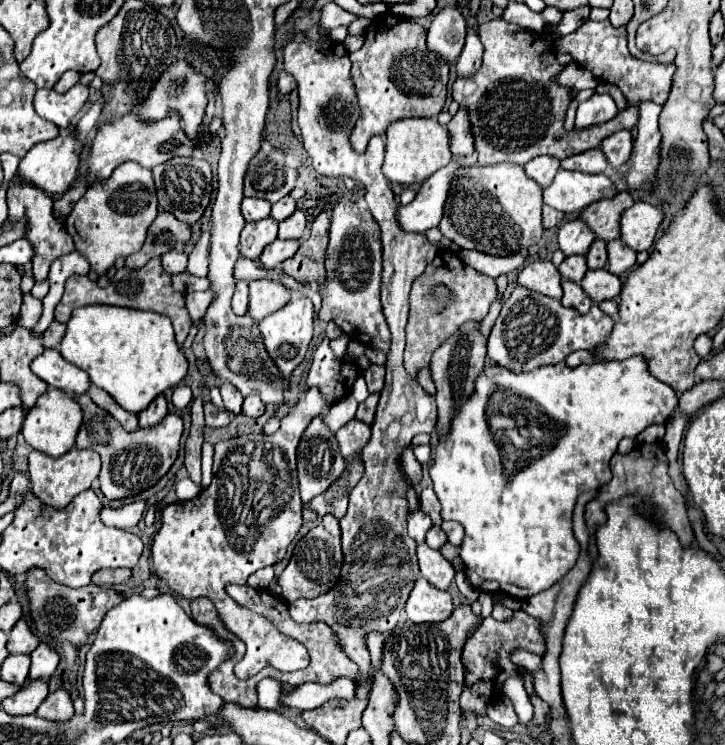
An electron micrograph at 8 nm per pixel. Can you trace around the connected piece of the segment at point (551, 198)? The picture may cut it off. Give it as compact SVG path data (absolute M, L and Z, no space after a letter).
M560 169L552 185L544 189L544 205L562 213L580 213L590 203L616 195L612 181L606 175L588 175Z

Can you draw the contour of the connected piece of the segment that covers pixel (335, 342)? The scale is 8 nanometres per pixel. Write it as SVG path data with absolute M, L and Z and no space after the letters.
M344 333L340 335L340 337L336 337L336 339L332 339L330 341L330 347L332 347L332 351L338 355L338 357L344 357L344 353L346 353L346 347L348 347L348 343L350 343L352 339L350 337L346 337Z

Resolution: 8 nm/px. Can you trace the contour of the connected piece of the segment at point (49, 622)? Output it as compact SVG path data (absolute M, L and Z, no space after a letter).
M32 569L26 573L26 589L28 589L30 613L32 613L32 621L36 625L36 633L44 641L54 641L54 637L60 635L60 637L72 641L76 647L80 647L82 637L88 637L90 631L98 629L104 615L122 601L122 595L110 587L88 585L88 587L72 589L72 587L54 583L42 569Z

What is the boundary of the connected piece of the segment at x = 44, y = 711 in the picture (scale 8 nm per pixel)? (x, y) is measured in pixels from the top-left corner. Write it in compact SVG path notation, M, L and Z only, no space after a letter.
M56 689L50 693L44 703L38 707L36 715L50 719L50 721L68 721L74 715L74 705L70 693L66 689Z

